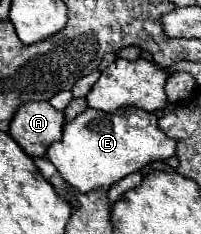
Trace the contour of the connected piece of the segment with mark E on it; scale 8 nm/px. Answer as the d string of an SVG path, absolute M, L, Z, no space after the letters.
M87 108L65 124L63 138L53 142L47 150L47 158L61 172L65 182L83 194L95 188L109 188L149 162L167 160L173 154L175 142L159 130L157 116L138 108L128 108L124 114L107 114Z

